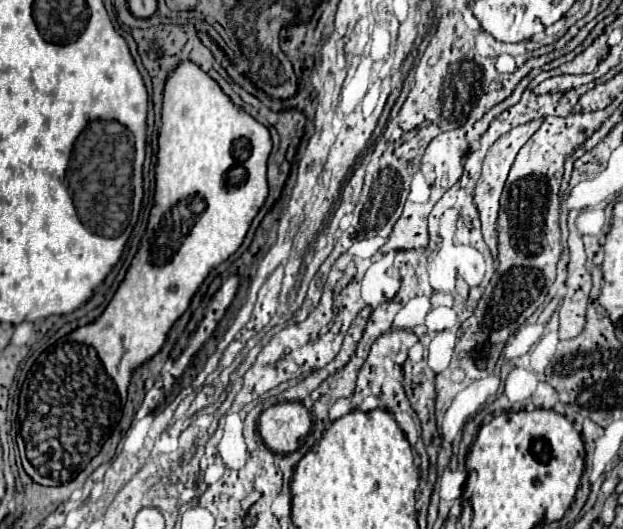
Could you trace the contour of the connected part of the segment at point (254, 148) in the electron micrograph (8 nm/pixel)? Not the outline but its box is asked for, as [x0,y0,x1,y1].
[16,61,272,485]

